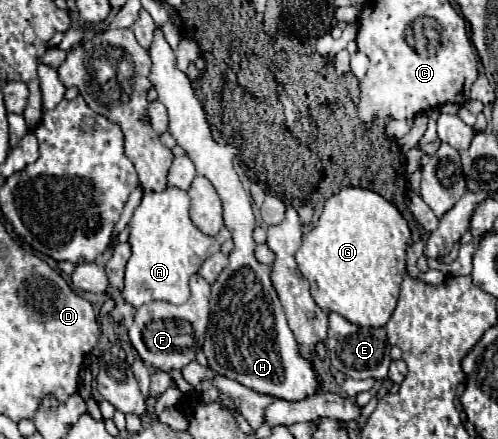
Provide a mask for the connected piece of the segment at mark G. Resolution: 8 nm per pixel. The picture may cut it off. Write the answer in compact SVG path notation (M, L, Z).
M348 186L326 200L320 220L296 252L296 262L322 310L328 308L356 326L382 328L398 302L408 242L410 226L394 204L372 190Z

